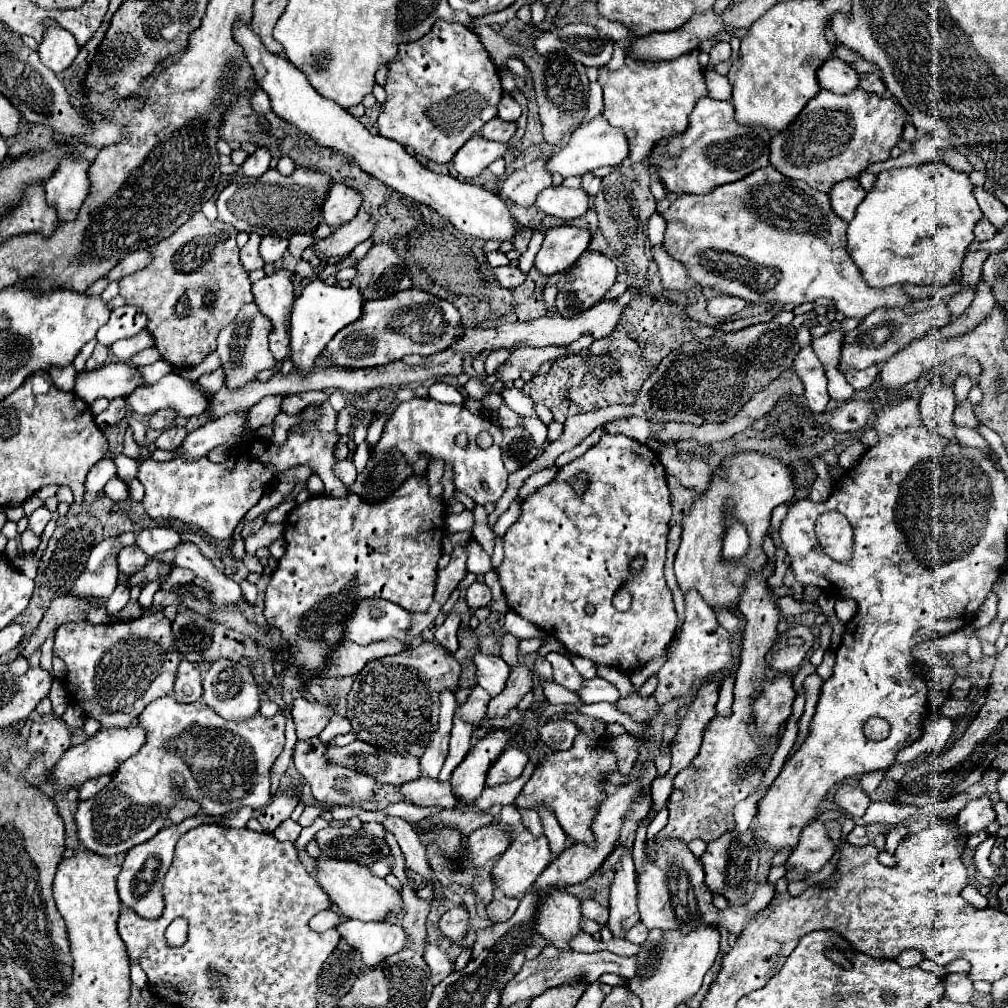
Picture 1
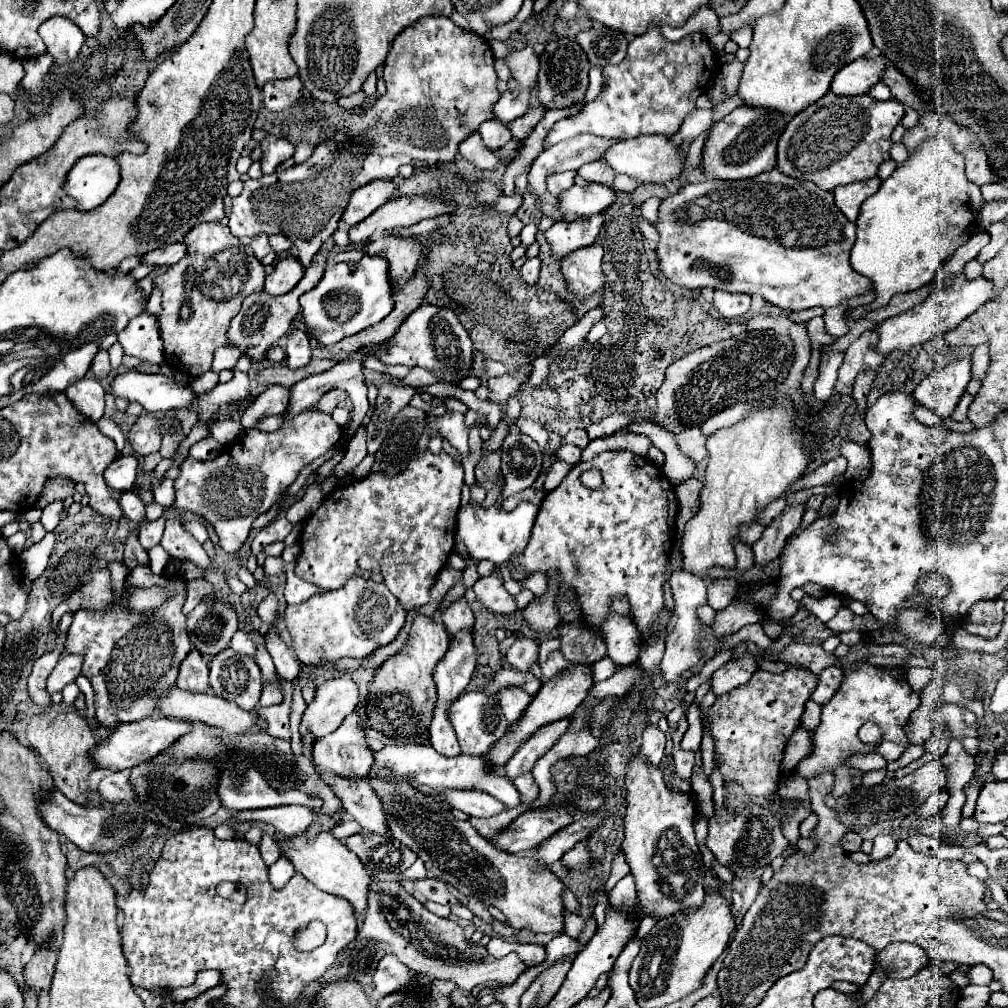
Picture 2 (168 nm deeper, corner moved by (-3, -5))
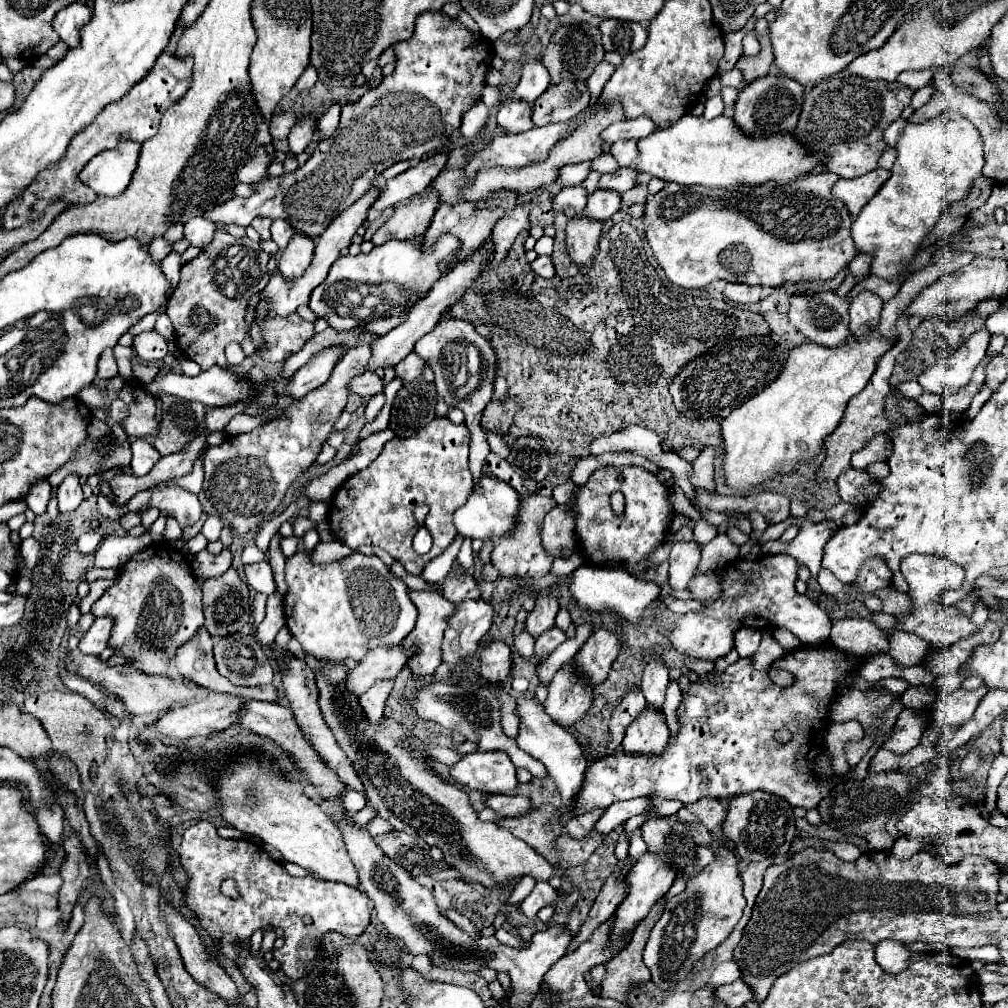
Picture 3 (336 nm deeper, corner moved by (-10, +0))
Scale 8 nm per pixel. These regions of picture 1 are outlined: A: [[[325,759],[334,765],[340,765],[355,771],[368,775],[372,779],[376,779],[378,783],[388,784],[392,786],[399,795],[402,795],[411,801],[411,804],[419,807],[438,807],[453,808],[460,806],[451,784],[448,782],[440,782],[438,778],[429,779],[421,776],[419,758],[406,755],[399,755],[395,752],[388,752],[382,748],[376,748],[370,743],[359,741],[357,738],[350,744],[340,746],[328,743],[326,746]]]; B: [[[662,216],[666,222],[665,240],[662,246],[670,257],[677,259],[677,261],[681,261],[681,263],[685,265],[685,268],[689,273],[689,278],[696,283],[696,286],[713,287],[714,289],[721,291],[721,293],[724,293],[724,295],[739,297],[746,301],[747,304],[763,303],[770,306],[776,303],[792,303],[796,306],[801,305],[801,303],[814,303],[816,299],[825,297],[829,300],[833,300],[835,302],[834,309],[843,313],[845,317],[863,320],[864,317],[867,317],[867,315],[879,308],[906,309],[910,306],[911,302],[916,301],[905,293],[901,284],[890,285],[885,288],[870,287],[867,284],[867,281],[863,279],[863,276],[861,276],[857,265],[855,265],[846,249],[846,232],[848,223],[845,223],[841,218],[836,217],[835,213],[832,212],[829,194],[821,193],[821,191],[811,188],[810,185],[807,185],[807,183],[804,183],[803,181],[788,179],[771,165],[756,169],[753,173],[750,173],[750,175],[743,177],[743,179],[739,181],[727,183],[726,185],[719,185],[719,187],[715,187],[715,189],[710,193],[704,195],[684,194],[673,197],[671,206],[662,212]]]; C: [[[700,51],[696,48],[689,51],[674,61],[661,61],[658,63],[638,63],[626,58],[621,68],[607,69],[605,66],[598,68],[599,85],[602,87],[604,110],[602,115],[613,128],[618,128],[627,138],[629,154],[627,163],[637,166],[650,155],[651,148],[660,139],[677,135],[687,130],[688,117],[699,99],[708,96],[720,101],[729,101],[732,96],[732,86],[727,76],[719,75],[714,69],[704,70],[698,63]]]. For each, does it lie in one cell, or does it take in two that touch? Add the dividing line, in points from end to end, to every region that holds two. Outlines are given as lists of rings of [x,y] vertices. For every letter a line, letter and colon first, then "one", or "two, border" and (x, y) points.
A: two, border (421, 776), (406, 782), (392, 786)
B: one
C: two, border (704, 70), (703, 76), (708, 95)

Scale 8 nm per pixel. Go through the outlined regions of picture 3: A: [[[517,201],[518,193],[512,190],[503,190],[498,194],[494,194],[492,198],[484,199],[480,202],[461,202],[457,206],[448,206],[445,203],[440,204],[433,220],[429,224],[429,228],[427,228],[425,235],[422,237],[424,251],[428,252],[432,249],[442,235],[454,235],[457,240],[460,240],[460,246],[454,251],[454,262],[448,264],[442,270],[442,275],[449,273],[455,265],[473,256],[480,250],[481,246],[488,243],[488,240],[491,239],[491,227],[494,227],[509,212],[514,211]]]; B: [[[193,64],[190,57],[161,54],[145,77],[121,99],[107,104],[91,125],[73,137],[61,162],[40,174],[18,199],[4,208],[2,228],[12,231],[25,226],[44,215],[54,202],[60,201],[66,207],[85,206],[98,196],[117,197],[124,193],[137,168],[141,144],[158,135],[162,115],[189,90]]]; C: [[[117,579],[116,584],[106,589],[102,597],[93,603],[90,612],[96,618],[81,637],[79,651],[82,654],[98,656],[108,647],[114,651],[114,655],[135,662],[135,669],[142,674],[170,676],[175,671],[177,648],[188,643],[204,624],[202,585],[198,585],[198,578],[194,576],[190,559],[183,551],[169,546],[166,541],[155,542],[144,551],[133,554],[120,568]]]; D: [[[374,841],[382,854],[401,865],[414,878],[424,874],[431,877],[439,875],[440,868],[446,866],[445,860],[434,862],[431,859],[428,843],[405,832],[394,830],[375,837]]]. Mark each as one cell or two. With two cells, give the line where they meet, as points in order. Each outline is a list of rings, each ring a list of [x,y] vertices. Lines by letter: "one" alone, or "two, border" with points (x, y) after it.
A: one
B: two, border (140, 144), (122, 141), (95, 154), (82, 167), (78, 178), (98, 195)
C: two, border (96, 618), (108, 617), (111, 620), (107, 646)
D: one

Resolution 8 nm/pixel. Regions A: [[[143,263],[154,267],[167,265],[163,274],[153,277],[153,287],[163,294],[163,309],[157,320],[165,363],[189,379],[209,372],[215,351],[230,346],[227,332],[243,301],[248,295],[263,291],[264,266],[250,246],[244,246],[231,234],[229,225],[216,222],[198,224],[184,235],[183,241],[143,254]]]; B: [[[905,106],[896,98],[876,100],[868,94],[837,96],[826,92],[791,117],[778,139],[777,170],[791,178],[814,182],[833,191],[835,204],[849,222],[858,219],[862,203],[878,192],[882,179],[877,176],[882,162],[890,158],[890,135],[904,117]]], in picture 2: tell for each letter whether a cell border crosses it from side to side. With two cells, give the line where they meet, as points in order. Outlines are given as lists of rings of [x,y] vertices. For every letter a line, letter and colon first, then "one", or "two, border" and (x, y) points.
A: two, border (184, 240), (185, 253), (175, 263), (167, 267)
B: two, border (876, 175), (867, 179), (838, 185), (832, 190)

